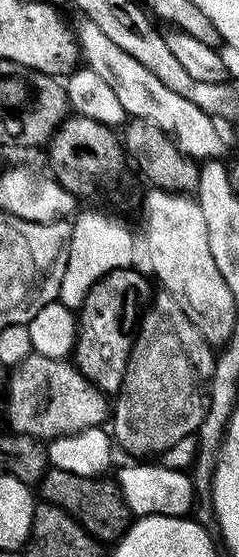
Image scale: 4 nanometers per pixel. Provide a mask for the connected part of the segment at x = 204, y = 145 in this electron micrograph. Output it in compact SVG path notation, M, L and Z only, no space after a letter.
M83 22L83 25L77 28L77 39L86 67L96 72L110 86L113 94L117 94L128 117L140 116L161 126L161 130L165 130L165 134L173 138L173 142L181 151L197 161L204 162L223 156L223 136L215 129L216 121L212 117L200 110L193 102L169 90L169 87L157 78L157 74L151 73L137 62L136 58L131 58L119 46L115 46L108 35L97 26L90 22Z

